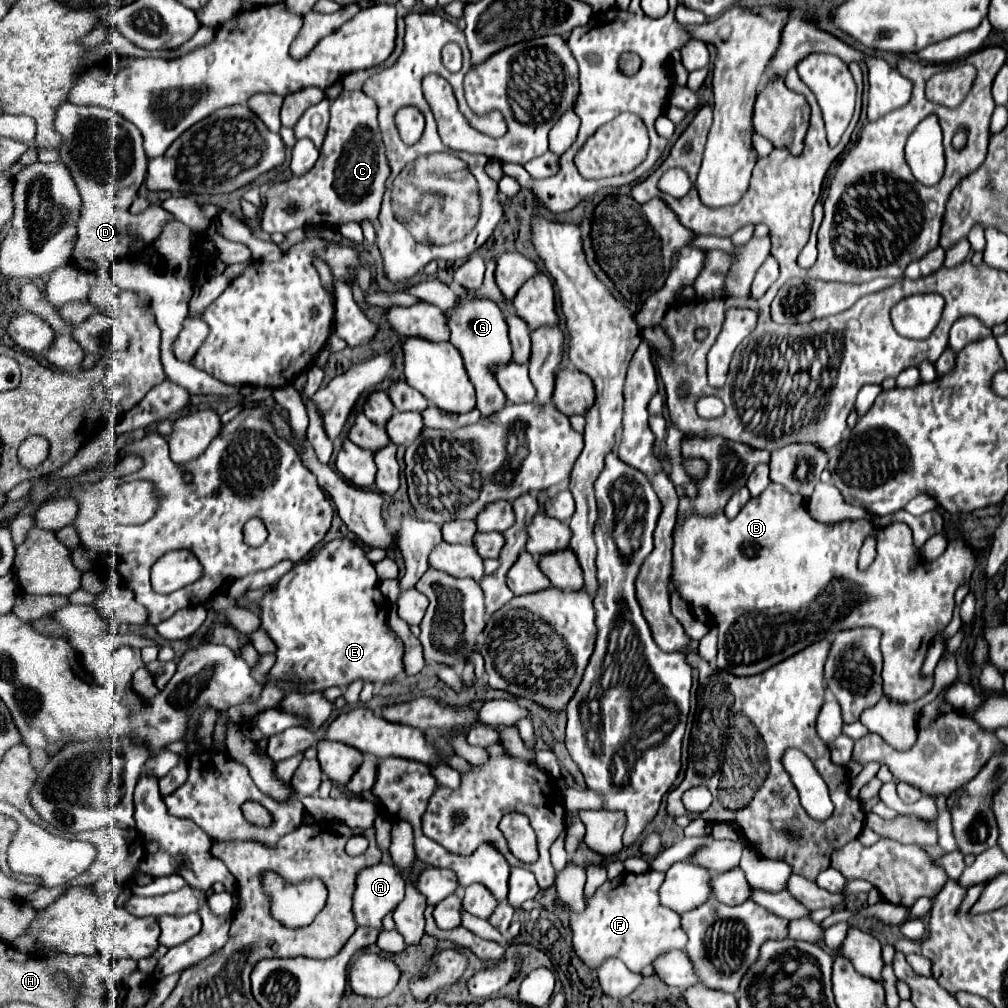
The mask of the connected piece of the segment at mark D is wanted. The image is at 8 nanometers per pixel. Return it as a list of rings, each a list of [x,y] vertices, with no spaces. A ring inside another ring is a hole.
[[[63,102],[57,108],[55,132],[63,138],[59,148],[61,162],[69,168],[83,198],[73,262],[81,262],[77,266],[83,270],[97,270],[97,264],[91,262],[99,262],[99,266],[109,264],[127,258],[141,248],[153,246],[161,236],[163,226],[175,218],[159,204],[154,205],[148,215],[129,212],[147,172],[147,154],[143,150],[141,132],[117,112],[101,106],[75,106],[71,102]]]

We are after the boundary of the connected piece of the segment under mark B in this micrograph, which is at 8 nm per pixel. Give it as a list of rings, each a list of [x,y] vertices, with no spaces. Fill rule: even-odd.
[[[771,482],[757,498],[749,498],[747,506],[741,508],[741,512],[733,520],[727,520],[725,512],[717,512],[715,516],[691,516],[689,514],[677,522],[677,526],[673,530],[673,562],[671,562],[671,588],[669,588],[669,592],[679,592],[679,598],[685,600],[687,604],[703,606],[707,612],[711,612],[711,616],[719,628],[717,668],[731,672],[733,676],[755,676],[755,672],[765,672],[767,668],[775,666],[779,660],[785,660],[787,656],[791,656],[795,652],[803,650],[805,646],[817,642],[819,638],[831,638],[833,634],[837,634],[843,628],[853,628],[853,626],[863,626],[863,624],[879,628],[883,632],[881,648],[887,648],[887,660],[883,660],[883,692],[887,698],[897,700],[897,702],[915,702],[925,692],[929,692],[933,686],[933,678],[919,678],[921,664],[925,660],[925,654],[931,646],[933,636],[951,622],[953,606],[955,606],[953,594],[959,586],[969,582],[973,568],[975,568],[975,554],[963,536],[951,538],[947,550],[935,562],[923,562],[919,558],[915,546],[913,546],[913,534],[911,534],[911,528],[907,524],[895,522],[887,528],[873,528],[873,524],[869,520],[859,520],[859,522],[845,522],[845,526],[837,526],[837,524],[835,526],[823,526],[807,514],[805,504],[803,504],[803,496],[791,494],[785,488],[781,488],[781,484]],[[869,534],[877,536],[877,558],[873,560],[873,564],[865,572],[861,572],[857,568],[857,556],[859,556],[859,548],[861,548],[863,540]]]

